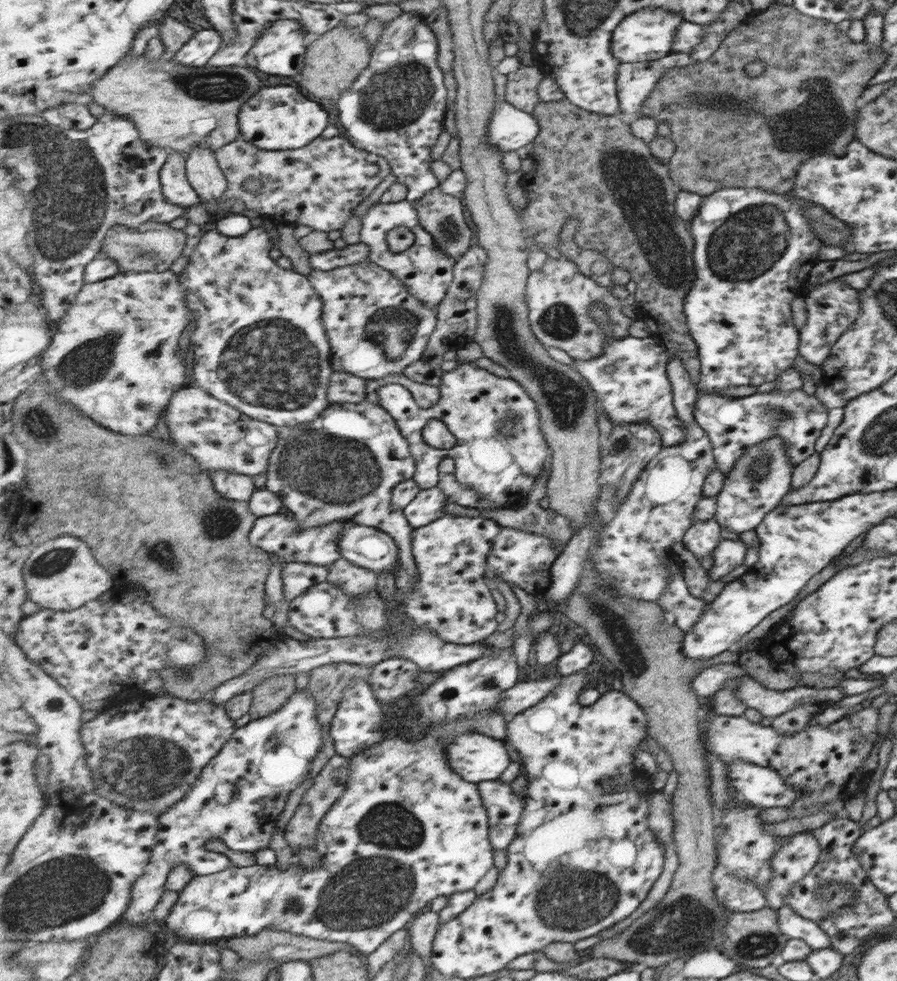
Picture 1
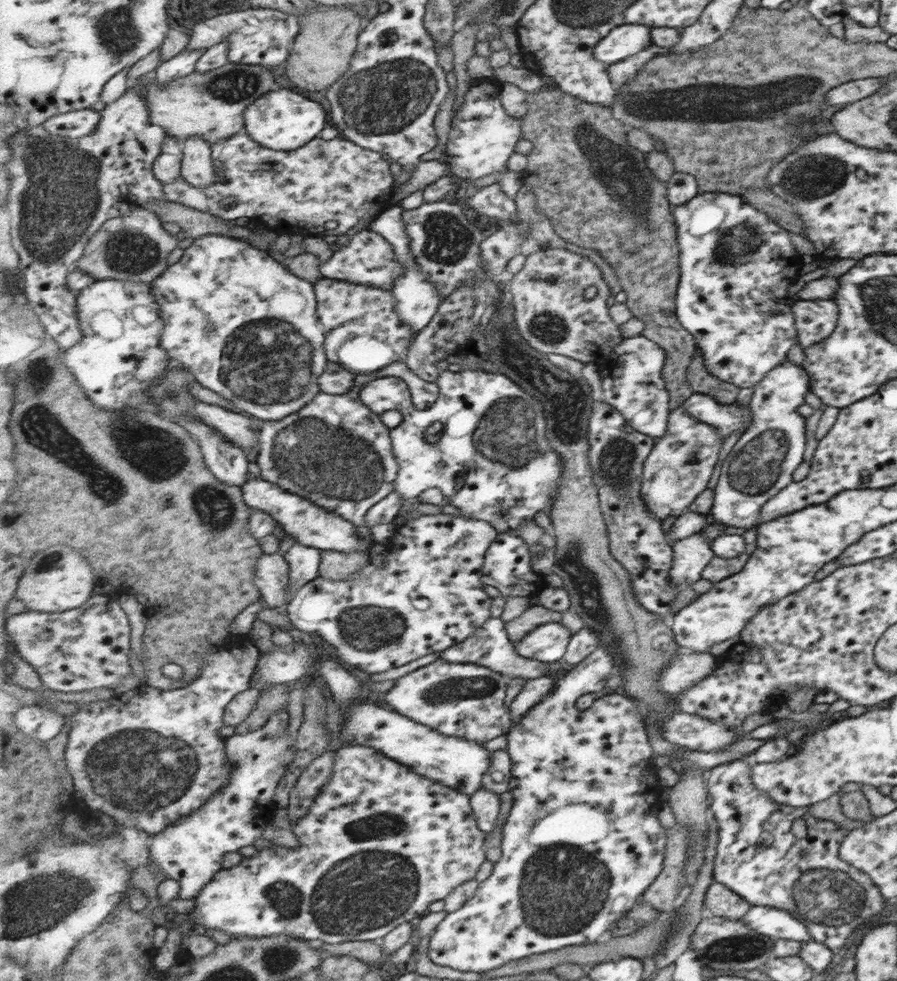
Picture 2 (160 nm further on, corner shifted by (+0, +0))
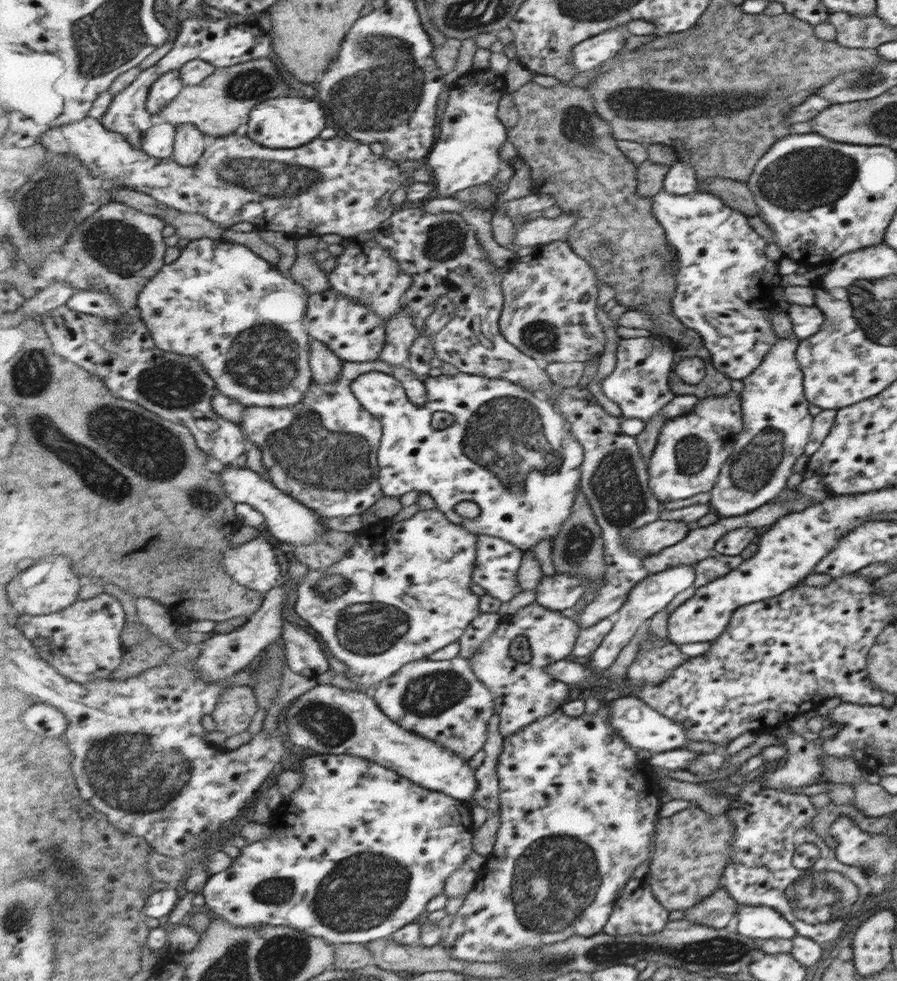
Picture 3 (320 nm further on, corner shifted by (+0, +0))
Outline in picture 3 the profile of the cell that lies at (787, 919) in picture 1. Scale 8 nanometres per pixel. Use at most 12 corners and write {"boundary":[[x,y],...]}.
{"boundary":[[737,905],[731,928],[741,936],[789,939],[793,926],[768,906]]}

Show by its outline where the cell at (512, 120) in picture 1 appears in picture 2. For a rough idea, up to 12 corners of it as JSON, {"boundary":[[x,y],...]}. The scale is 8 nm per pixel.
{"boundary":[[503,83],[470,87],[453,112],[446,163],[479,180],[507,170],[521,121]]}

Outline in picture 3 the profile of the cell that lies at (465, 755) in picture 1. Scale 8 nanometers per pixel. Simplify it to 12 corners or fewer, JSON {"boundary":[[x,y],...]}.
{"boundary":[[317,684],[282,720],[314,754],[363,757],[473,800],[477,770],[389,720],[370,692]]}

